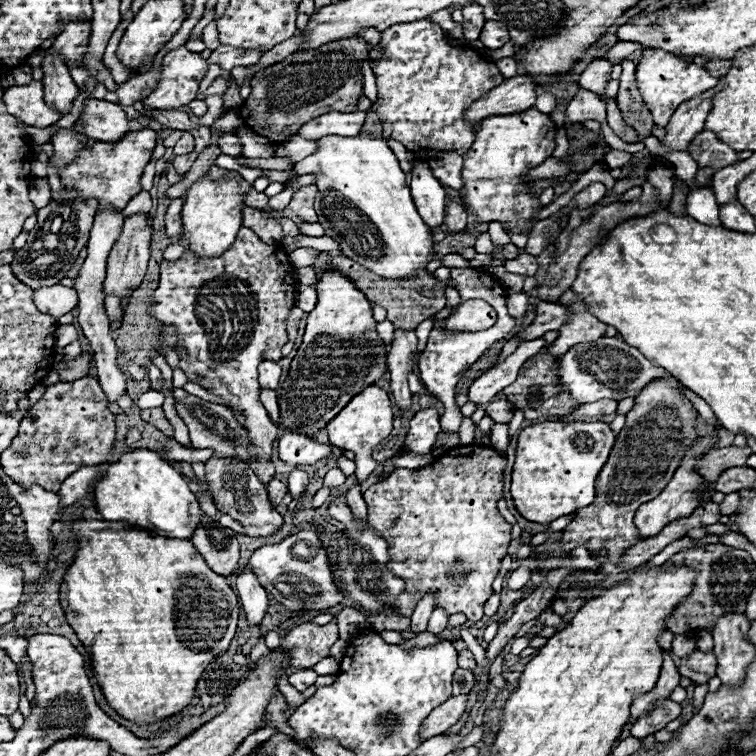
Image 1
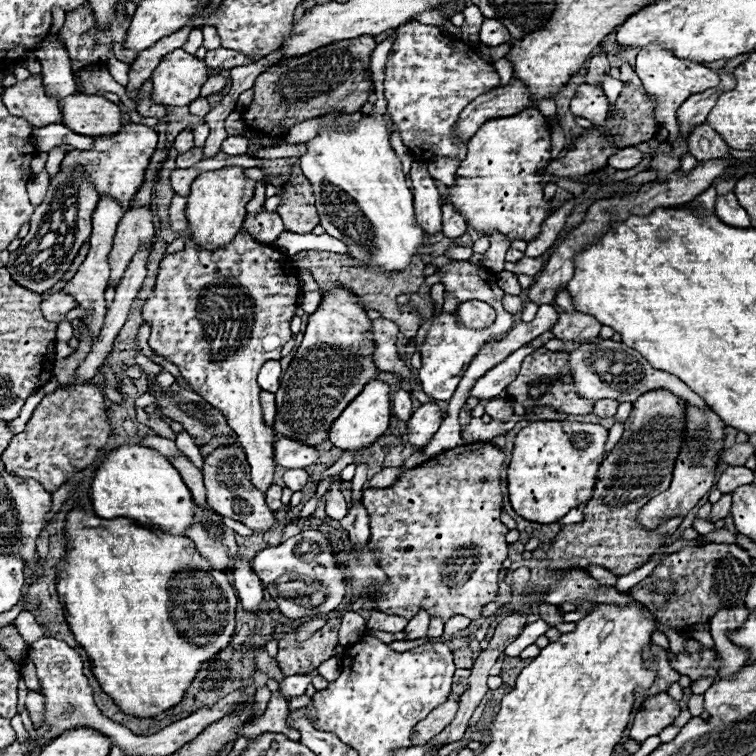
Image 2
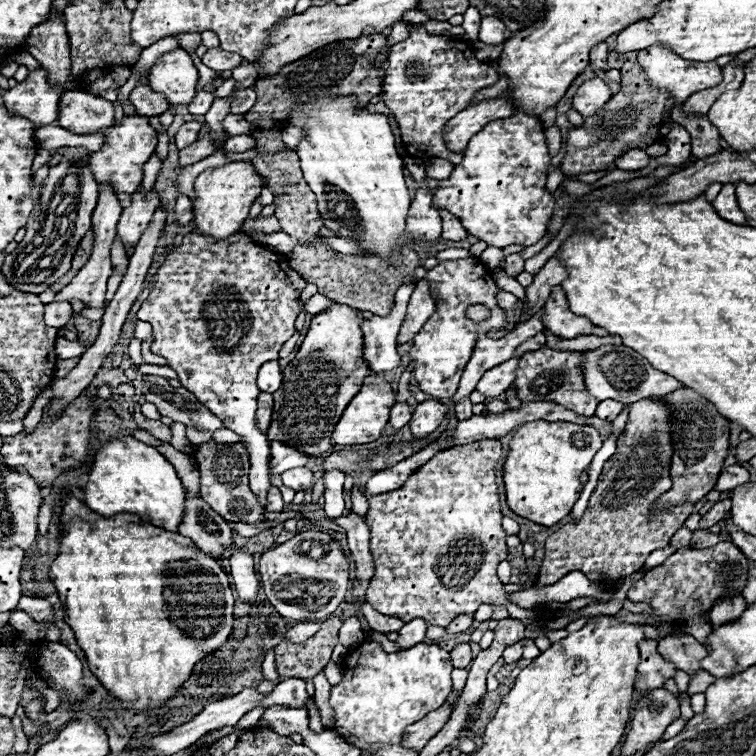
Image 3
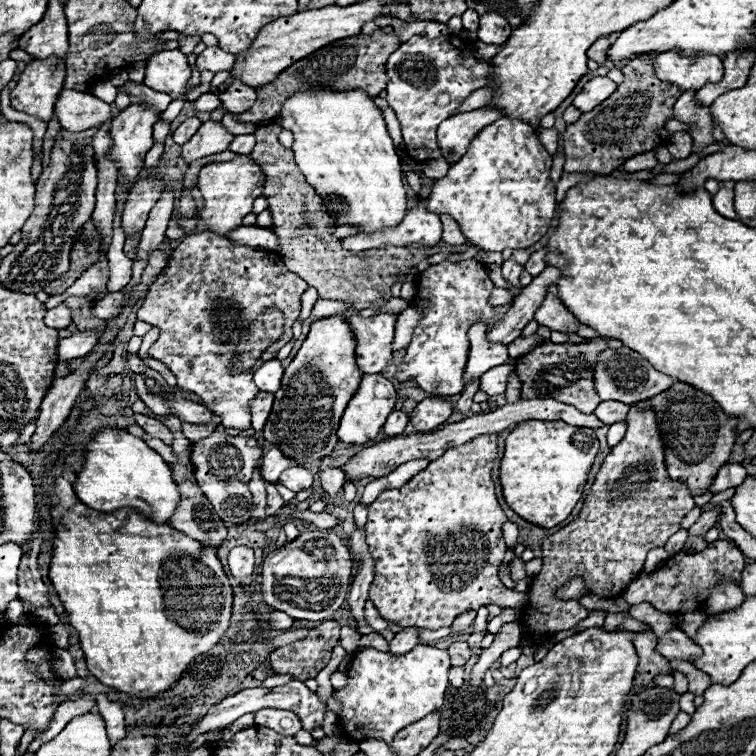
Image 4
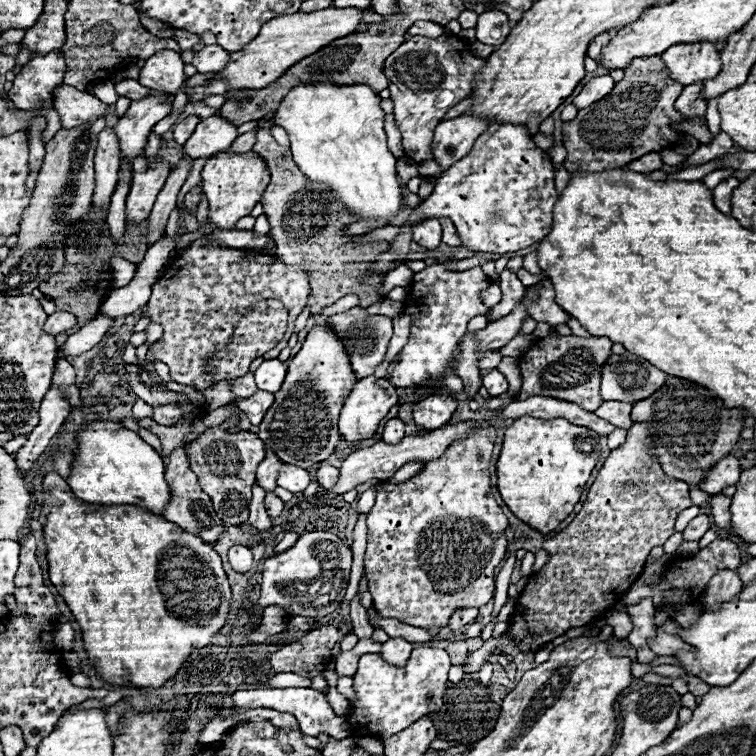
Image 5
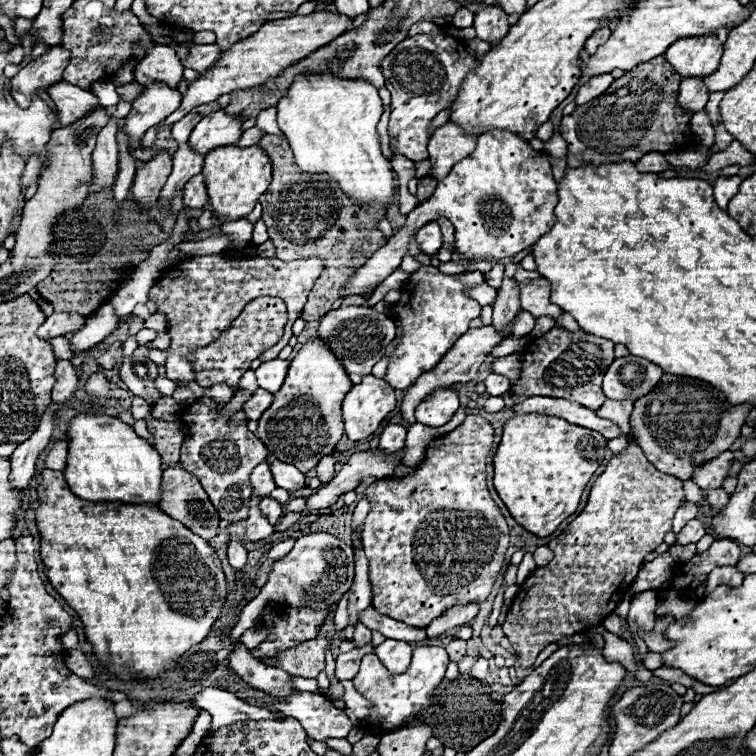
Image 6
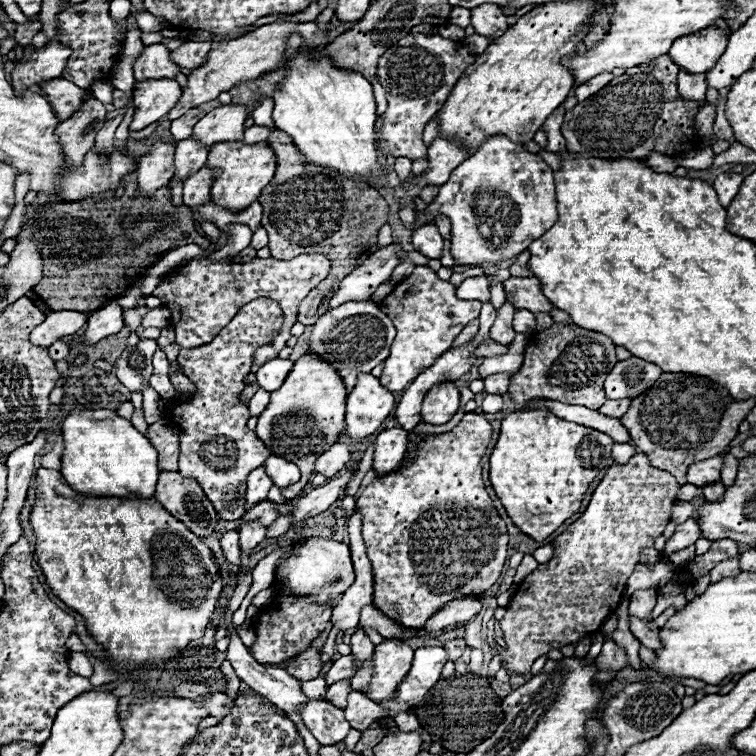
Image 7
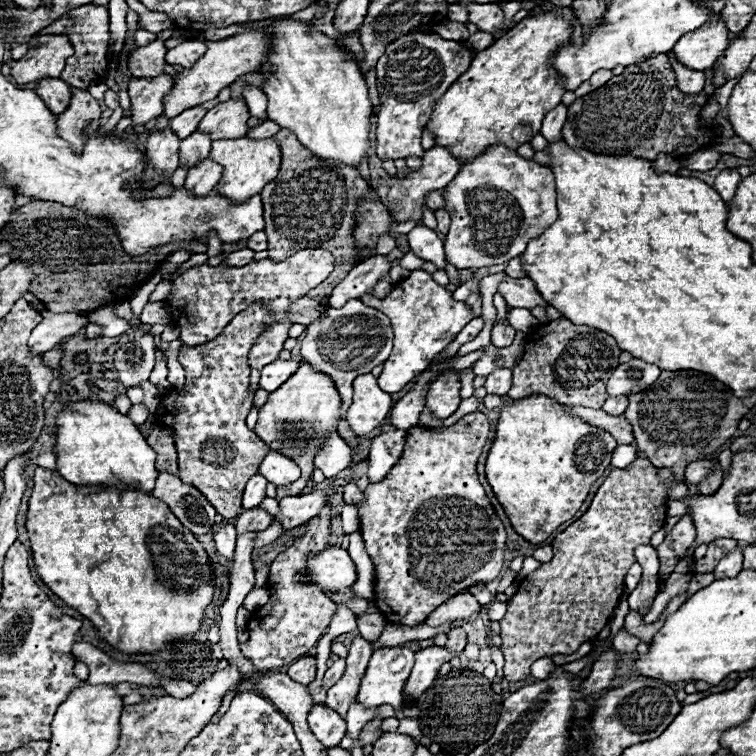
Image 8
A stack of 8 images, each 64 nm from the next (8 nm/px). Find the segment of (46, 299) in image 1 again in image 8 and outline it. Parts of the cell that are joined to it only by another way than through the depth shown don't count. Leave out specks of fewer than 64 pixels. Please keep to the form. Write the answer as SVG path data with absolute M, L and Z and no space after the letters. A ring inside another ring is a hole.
M48 310L42 312L42 322L32 330L28 348L30 354L44 354L58 346L66 336L74 336L82 326L88 324L88 318L76 312L52 314Z

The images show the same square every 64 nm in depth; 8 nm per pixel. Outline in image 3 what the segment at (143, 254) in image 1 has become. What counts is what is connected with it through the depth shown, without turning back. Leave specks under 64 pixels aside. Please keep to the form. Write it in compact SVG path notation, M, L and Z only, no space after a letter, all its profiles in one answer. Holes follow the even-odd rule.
M152 188L148 192L134 192L132 204L124 208L120 220L118 220L118 236L124 244L136 244L140 240L140 234L146 230L154 210L160 204L158 192Z

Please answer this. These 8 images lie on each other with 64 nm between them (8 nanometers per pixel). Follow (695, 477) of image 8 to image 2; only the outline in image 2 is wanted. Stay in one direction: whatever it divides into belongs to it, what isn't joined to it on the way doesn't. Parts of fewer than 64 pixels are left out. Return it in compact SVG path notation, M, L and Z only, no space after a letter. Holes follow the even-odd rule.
M730 466L726 472L722 472L716 488L722 494L730 494L742 484L752 484L752 480L754 480L754 472L752 470L748 470L744 466Z

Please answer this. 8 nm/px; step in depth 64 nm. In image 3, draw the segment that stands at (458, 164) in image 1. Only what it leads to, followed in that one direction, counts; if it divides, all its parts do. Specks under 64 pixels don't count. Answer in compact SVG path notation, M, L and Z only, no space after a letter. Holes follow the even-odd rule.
M430 158L426 160L424 166L426 166L426 176L434 180L446 180L450 176L450 170L454 170L454 166L444 158Z

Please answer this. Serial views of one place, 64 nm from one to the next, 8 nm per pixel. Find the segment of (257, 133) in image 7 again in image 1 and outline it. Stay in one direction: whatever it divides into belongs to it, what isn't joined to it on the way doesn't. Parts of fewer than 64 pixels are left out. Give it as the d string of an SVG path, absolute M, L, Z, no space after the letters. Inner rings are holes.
M222 134L218 140L218 146L220 146L222 154L228 154L228 156L240 156L242 154L242 142L234 134Z

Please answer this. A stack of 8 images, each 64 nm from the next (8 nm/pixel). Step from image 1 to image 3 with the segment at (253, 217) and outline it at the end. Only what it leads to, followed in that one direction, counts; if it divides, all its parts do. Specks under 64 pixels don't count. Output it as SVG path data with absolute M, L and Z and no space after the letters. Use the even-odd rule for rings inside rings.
M270 216L270 218L254 218L254 220L248 218L242 228L244 228L246 232L252 232L252 234L256 234L256 232L272 234L272 232L278 232L278 230L280 230L280 222L278 222L274 216Z

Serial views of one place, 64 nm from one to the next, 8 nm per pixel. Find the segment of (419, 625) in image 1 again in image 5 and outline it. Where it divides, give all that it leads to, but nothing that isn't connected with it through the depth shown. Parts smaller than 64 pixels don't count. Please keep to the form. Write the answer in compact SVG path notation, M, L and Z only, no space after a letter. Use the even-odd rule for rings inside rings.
M390 638L388 642L382 644L382 658L392 664L392 666L404 666L410 658L410 652L412 652L412 644L406 642L404 638Z

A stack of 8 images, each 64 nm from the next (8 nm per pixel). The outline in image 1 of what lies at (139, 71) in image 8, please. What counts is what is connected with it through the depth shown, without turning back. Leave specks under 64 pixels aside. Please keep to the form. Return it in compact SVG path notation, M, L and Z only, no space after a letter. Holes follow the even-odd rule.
M180 46L168 52L162 58L160 80L156 90L144 100L152 108L178 108L190 104L196 94L202 78L208 72L208 62L196 52L188 52L186 46Z

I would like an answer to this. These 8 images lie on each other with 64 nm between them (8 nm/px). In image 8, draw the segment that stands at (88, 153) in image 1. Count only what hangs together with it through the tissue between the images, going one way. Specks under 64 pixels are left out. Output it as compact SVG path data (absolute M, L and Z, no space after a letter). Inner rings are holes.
M160 74L156 78L132 78L128 84L132 122L134 126L146 124L162 114L162 98L172 90L174 82L170 74Z

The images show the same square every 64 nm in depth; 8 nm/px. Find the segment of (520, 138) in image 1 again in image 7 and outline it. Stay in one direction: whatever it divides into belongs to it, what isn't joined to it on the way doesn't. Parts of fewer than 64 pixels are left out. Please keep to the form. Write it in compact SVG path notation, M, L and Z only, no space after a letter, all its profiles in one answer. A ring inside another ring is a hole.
M506 136L488 138L470 158L466 158L450 176L450 180L440 186L440 192L432 204L428 204L426 214L416 214L416 226L434 220L436 214L446 214L452 222L450 254L456 266L482 266L510 260L524 252L536 238L554 226L558 220L556 212L556 190L552 168L536 154L524 152L520 144L510 142ZM394 242L392 246L386 246L384 250L370 254L368 260L364 260L356 270L352 270L352 274L348 274L340 282L338 290L330 300L330 308L342 306L344 302L350 302L350 300L368 300L374 294L374 290L382 282L386 282L392 270L400 264L400 258L396 256L400 248L402 246Z

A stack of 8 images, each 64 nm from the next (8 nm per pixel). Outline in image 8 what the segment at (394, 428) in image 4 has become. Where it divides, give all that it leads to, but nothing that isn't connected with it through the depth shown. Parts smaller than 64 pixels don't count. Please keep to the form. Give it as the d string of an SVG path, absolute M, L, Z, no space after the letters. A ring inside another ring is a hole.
M392 430L372 440L370 464L368 464L368 480L372 484L384 480L388 470L396 464L396 460L404 450L404 438L406 438L406 432Z

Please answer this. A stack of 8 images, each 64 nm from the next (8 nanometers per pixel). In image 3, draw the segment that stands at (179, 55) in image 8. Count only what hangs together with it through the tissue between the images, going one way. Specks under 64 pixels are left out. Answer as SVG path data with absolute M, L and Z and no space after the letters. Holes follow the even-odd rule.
M210 48L200 60L202 60L202 64L206 64L208 68L212 68L216 72L224 72L224 70L232 70L232 68L240 66L242 56L234 54L234 52L224 52L222 48Z

